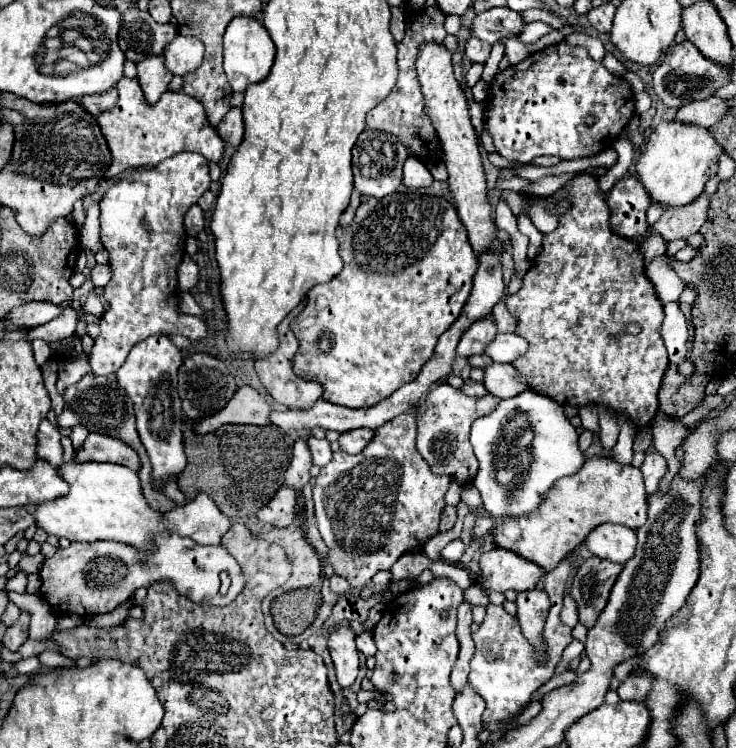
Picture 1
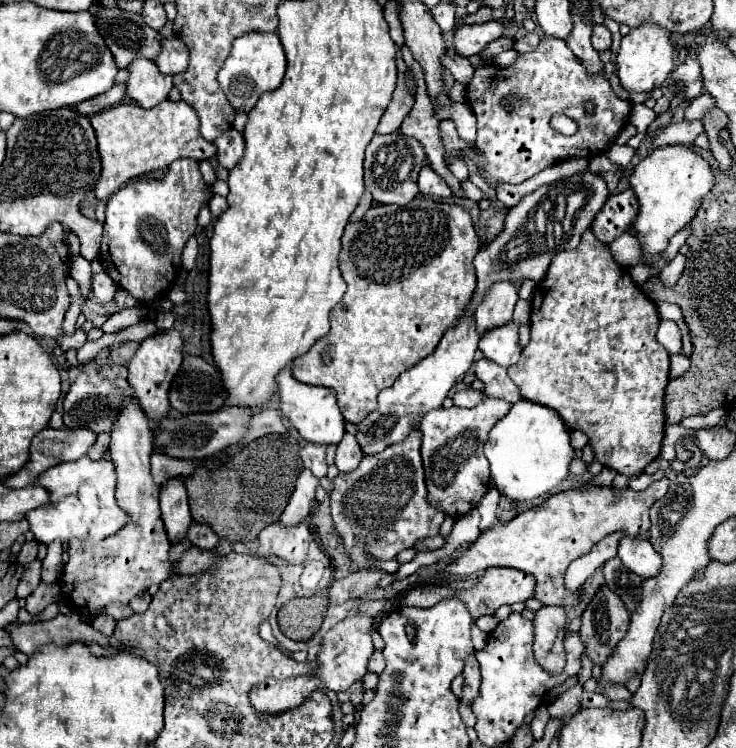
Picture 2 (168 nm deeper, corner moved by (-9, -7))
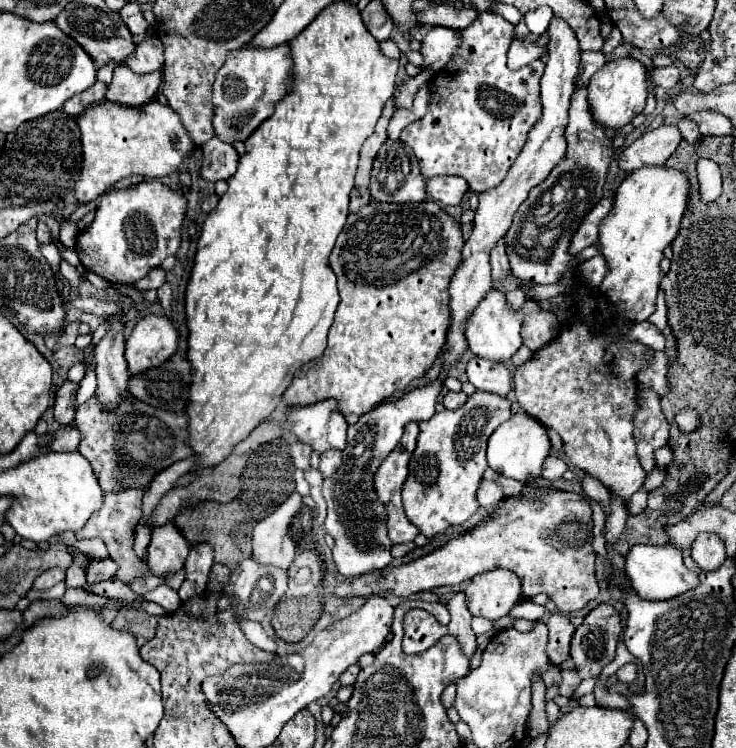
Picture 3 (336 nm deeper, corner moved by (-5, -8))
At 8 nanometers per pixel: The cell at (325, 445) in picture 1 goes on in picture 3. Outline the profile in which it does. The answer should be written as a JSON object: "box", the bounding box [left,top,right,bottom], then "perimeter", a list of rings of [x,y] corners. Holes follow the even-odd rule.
{"box":[291,441,313,471],"perimeter":[[[299,441],[291,443],[291,457],[293,457],[293,463],[295,463],[295,467],[299,467],[301,471],[307,471],[307,469],[311,467],[311,463],[309,463],[311,453],[313,453],[313,449],[311,449],[309,445],[299,443]]]}

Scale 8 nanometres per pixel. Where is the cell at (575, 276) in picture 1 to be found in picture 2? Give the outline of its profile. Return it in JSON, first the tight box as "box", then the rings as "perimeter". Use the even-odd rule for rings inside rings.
{"box":[509,228,669,476],"perimeter":[[[591,228],[585,230],[581,244],[575,250],[567,250],[561,254],[555,254],[549,266],[547,276],[537,284],[533,300],[531,300],[531,340],[529,344],[523,348],[521,358],[517,364],[513,364],[509,368],[509,376],[511,380],[519,386],[519,392],[523,398],[547,406],[551,410],[555,410],[561,420],[565,422],[565,426],[569,430],[581,430],[589,436],[589,446],[595,452],[595,460],[599,460],[603,466],[615,470],[617,474],[623,476],[639,476],[645,466],[655,460],[661,452],[661,440],[663,440],[663,428],[665,428],[665,406],[663,406],[663,396],[665,396],[665,386],[669,382],[669,354],[667,350],[655,340],[655,332],[659,326],[659,316],[657,316],[657,308],[655,304],[637,288],[637,284],[633,282],[633,278],[627,274],[625,268],[621,268],[615,258],[611,256],[607,244],[599,242]]]}

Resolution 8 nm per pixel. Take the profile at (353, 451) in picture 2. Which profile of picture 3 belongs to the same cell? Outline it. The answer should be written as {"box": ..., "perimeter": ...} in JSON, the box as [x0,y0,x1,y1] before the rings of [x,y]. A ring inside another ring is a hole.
{"box":[319,449,343,477],"perimeter":[[[329,449],[325,453],[321,453],[321,465],[319,465],[319,471],[323,473],[323,477],[331,477],[343,463],[343,457],[341,457],[341,451],[339,449]]]}

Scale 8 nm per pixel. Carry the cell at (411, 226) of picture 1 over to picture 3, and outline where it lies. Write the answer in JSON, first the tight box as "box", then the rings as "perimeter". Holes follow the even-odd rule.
{"box":[283,201,465,425],"perimeter":[[[421,201],[421,203],[407,203],[407,205],[395,205],[395,203],[369,203],[363,209],[359,209],[357,213],[351,213],[347,217],[347,223],[343,227],[343,231],[337,237],[335,249],[331,253],[331,269],[337,275],[337,287],[339,287],[339,307],[335,311],[335,321],[329,329],[329,339],[327,339],[327,349],[325,353],[315,359],[313,367],[303,369],[297,377],[293,377],[291,385],[287,387],[287,391],[283,393],[283,405],[309,405],[309,403],[317,403],[323,399],[337,399],[339,401],[339,409],[343,411],[343,415],[347,417],[349,425],[353,425],[355,421],[359,421],[359,417],[367,411],[371,411],[375,405],[379,405],[383,399],[391,397],[395,391],[403,391],[407,389],[407,385],[413,379],[423,377],[431,365],[435,363],[439,349],[443,347],[443,337],[449,329],[449,293],[447,293],[447,285],[461,261],[461,249],[465,245],[465,239],[461,235],[461,225],[447,215],[437,203],[433,201]]]}

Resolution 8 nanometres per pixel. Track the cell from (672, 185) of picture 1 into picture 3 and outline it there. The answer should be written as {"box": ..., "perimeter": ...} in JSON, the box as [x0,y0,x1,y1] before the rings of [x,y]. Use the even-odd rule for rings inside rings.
{"box":[599,165,691,323],"perimeter":[[[667,165],[641,167],[621,181],[613,211],[599,227],[601,253],[609,265],[601,291],[635,323],[647,321],[655,311],[655,297],[661,283],[659,261],[663,259],[663,249],[679,233],[681,219],[687,213],[689,193],[691,183],[685,171]]]}

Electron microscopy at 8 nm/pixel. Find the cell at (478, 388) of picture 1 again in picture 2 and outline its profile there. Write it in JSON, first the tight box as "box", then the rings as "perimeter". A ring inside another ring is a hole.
{"box":[453,388,483,408],"perimeter":[[[463,388],[453,394],[453,404],[461,408],[473,408],[483,400],[483,392],[477,392],[473,388]]]}

